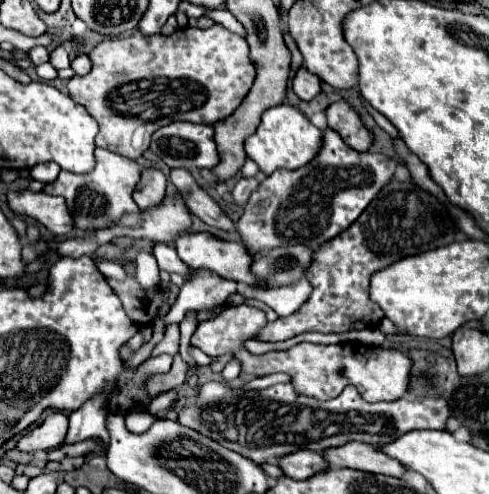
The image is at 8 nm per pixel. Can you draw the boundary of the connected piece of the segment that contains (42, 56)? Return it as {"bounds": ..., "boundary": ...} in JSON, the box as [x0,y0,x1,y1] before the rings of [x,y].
{"bounds":[27,46,49,66],"boundary":[[[35,46],[35,48],[31,48],[27,54],[29,54],[29,60],[31,60],[35,66],[39,66],[39,64],[43,64],[43,62],[49,60],[49,52],[47,52],[47,48],[43,48],[43,46]]]}

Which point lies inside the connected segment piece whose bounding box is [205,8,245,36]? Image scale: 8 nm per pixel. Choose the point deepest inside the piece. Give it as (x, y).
(224, 17)

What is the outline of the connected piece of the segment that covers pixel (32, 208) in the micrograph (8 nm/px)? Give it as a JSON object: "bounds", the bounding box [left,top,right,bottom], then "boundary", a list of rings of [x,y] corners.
{"bounds":[7,190,73,236],"boundary":[[[19,190],[7,192],[7,202],[13,214],[37,220],[55,236],[67,236],[73,230],[73,218],[69,216],[65,200],[61,196]]]}

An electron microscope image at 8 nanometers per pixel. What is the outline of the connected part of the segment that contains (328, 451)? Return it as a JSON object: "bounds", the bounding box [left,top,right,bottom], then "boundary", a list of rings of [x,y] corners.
{"bounds":[321,442,405,478],"boundary":[[[347,442],[337,448],[325,448],[321,450],[321,456],[327,460],[329,466],[337,468],[355,468],[363,472],[389,474],[395,478],[401,478],[401,474],[405,472],[405,466],[365,442]]]}

